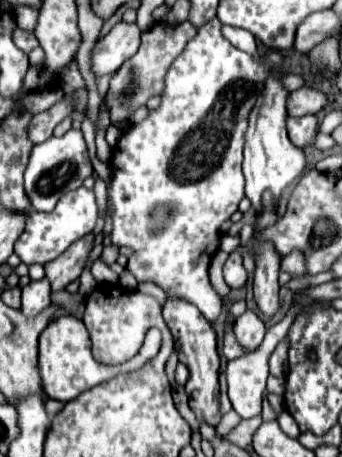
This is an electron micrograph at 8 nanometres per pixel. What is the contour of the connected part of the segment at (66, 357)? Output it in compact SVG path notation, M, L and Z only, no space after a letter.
M60 316L52 320L48 328L44 328L44 332L40 334L40 356L38 358L40 358L40 374L42 374L44 390L48 398L60 400L60 402L74 400L76 396L80 396L80 392L116 376L118 372L126 372L126 364L122 370L118 366L96 362L90 352L88 330L84 322L78 320L76 316Z

